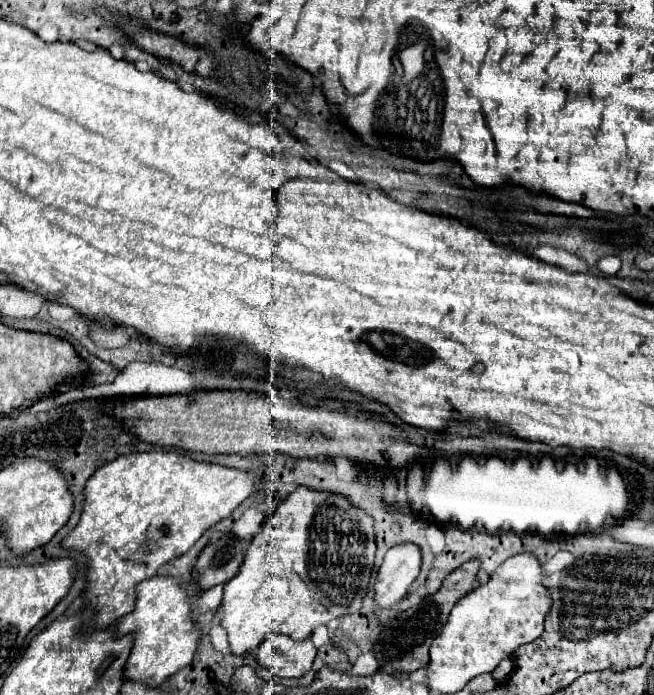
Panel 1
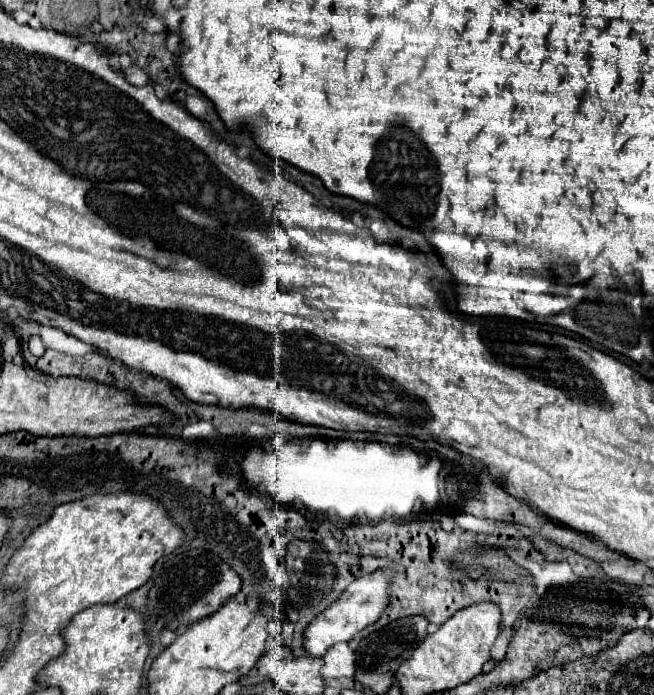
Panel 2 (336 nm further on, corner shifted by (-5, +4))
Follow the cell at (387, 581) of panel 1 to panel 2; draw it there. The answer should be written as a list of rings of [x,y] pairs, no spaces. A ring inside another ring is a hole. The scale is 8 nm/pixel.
[[[379,570],[369,576],[361,576],[355,582],[351,582],[345,592],[339,596],[335,604],[325,608],[319,616],[315,616],[307,628],[303,630],[303,650],[313,656],[313,658],[323,658],[323,654],[339,644],[339,642],[349,642],[357,632],[367,628],[369,624],[377,622],[377,618],[383,614],[387,608],[387,590],[389,590],[389,580],[391,580],[391,570]]]

